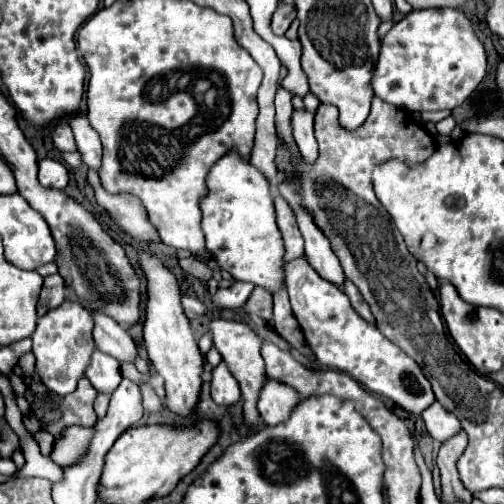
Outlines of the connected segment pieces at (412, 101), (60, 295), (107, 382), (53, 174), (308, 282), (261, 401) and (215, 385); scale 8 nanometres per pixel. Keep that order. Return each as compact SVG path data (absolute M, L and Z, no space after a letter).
M424 9L424 11L410 11L402 21L398 21L382 39L380 57L372 73L372 89L374 93L408 111L440 111L440 109L454 109L462 105L468 95L478 87L478 83L486 75L486 53L482 43L478 41L470 19L458 9Z
M58 273L46 277L38 301L38 315L42 317L50 309L56 309L62 301L64 301L64 279Z
M94 351L92 363L86 371L88 381L98 393L114 393L114 389L120 385L122 375L120 375L120 365L114 357L108 357L102 351Z
M42 159L40 171L38 171L38 181L50 189L64 189L70 181L70 175L68 175L68 169L60 161Z
M306 257L286 263L286 287L292 313L306 337L306 343L324 367L352 375L368 391L392 399L398 407L410 413L422 413L434 403L430 381L424 377L420 365L388 341L376 325L360 319L342 289L322 279L308 265Z
M266 377L260 397L258 397L258 411L266 425L278 425L286 421L296 407L296 401L300 401L300 395L296 389L290 389L290 385L284 385L280 381L272 381Z
M224 363L214 367L214 371L212 371L210 395L212 395L214 403L222 405L222 407L228 407L228 405L234 405L240 401L238 381L232 377L232 373L228 371L228 367Z

